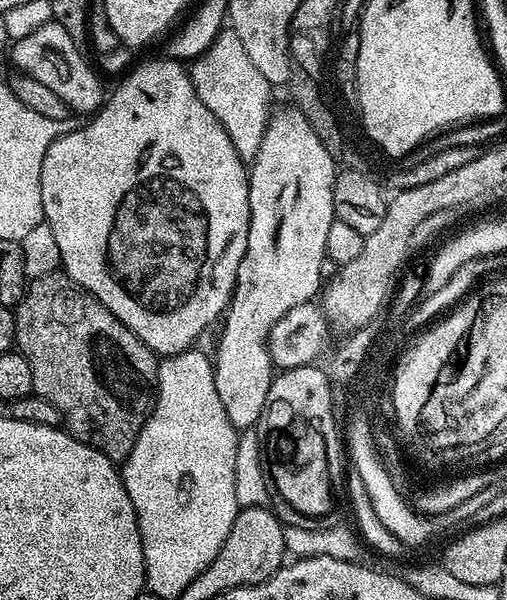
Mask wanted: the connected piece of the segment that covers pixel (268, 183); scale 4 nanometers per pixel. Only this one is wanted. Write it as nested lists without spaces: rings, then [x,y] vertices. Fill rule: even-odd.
[[[289,105],[285,111],[277,110],[269,118],[266,133],[258,153],[250,160],[248,173],[248,204],[250,221],[248,222],[248,240],[244,260],[238,265],[236,288],[232,291],[232,300],[223,316],[224,328],[220,331],[220,344],[214,354],[214,383],[226,417],[238,429],[252,429],[261,422],[274,378],[272,355],[268,352],[268,338],[272,326],[294,305],[313,302],[321,294],[320,274],[326,268],[326,233],[329,220],[312,219],[312,207],[331,208],[334,197],[334,181],[338,166],[327,152],[325,145],[310,125],[304,113]]]

